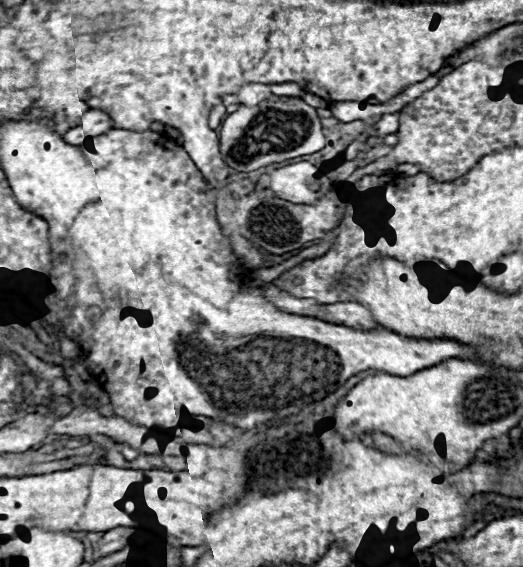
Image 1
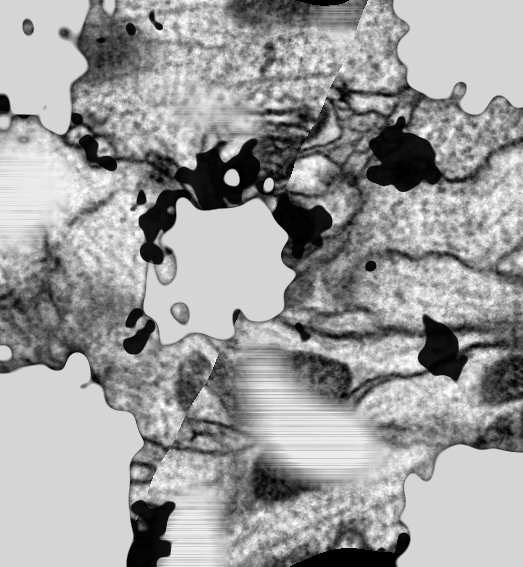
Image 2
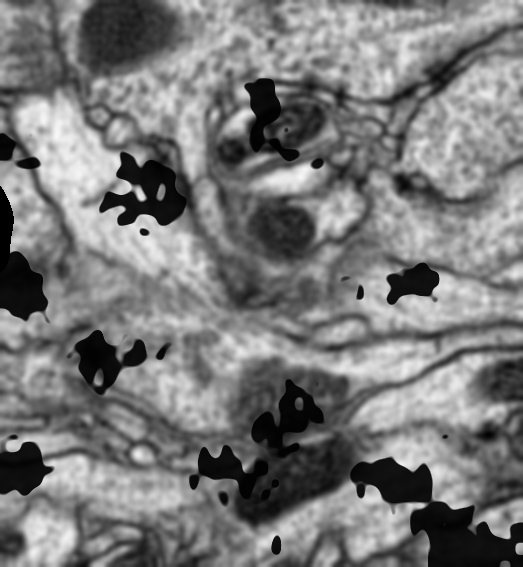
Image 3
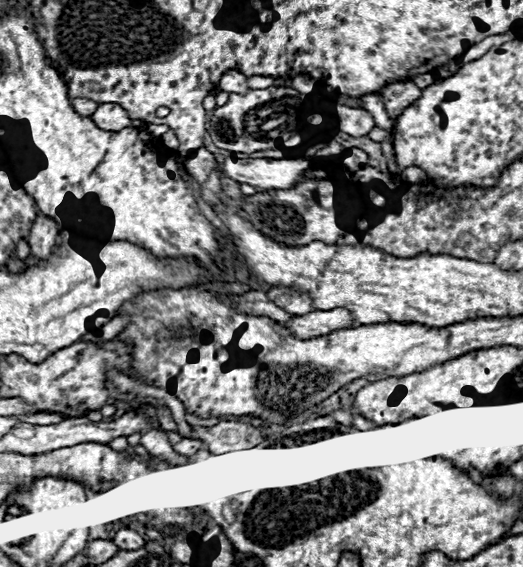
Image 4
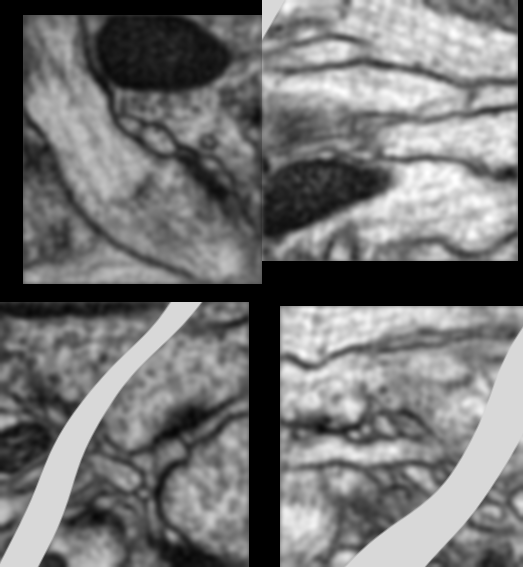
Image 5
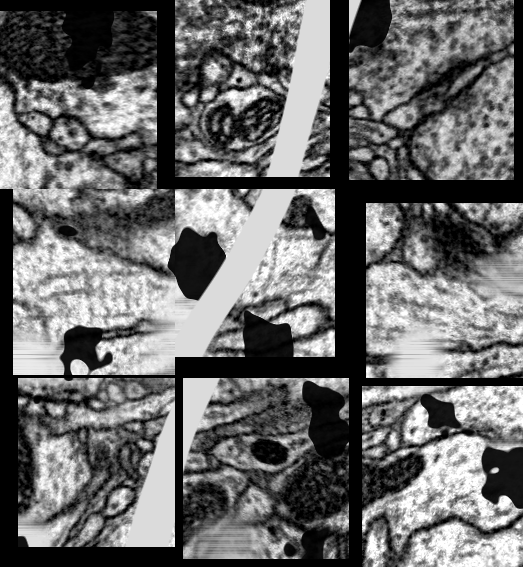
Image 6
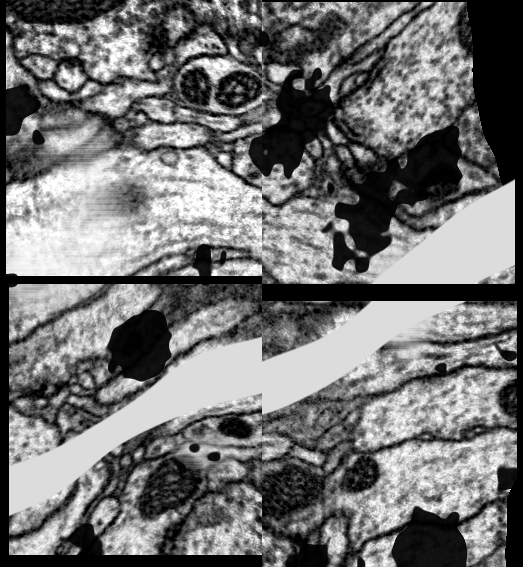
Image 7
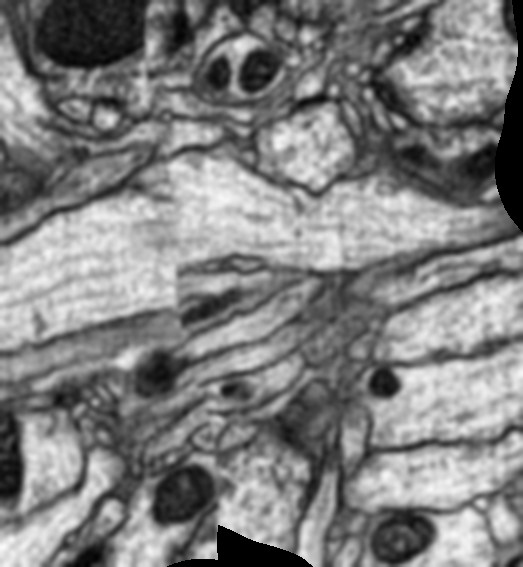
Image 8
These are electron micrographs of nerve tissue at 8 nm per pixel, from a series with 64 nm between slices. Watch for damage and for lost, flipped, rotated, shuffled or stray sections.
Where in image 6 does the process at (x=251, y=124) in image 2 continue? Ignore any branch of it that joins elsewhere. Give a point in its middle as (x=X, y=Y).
(x=217, y=68)

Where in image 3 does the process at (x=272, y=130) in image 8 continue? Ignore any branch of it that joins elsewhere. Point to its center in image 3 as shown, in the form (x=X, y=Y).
(x=284, y=228)

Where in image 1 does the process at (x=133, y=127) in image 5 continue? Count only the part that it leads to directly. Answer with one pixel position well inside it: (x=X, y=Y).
(x=77, y=136)

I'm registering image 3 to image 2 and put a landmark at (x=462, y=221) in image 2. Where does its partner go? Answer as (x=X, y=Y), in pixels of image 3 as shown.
(x=459, y=240)

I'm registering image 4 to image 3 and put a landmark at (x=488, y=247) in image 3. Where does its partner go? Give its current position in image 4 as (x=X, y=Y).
(x=492, y=229)

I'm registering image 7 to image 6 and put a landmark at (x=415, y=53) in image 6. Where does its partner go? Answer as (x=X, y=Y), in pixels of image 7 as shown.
(x=327, y=38)

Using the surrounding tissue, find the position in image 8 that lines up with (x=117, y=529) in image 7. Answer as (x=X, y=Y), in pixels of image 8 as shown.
(x=127, y=534)

